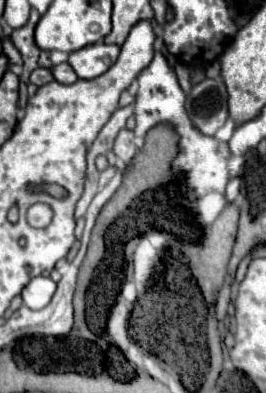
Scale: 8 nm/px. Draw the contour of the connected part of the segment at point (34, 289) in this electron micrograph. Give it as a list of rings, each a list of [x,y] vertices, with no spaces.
[[[37,275],[25,285],[21,293],[23,305],[27,305],[29,309],[43,309],[51,301],[53,293],[55,293],[55,281],[51,277]]]

